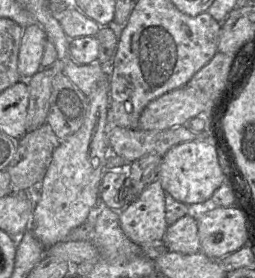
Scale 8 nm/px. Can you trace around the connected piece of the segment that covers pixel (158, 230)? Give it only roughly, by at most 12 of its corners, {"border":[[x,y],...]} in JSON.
{"border":[[156,179],[118,211],[121,228],[139,245],[163,243],[165,194]]}

